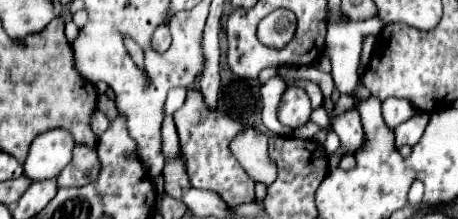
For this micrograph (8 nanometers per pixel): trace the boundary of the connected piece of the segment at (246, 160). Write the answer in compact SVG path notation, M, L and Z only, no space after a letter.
M256 129L238 133L230 143L230 151L254 181L270 185L276 179L276 165L268 157L268 137L264 133Z

